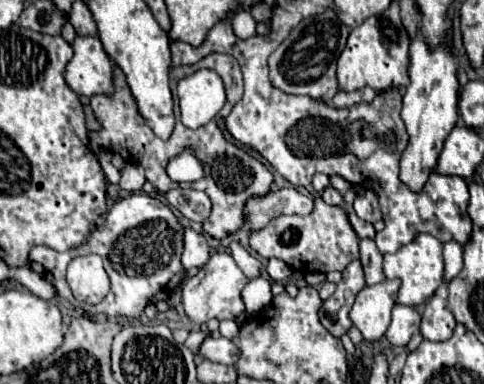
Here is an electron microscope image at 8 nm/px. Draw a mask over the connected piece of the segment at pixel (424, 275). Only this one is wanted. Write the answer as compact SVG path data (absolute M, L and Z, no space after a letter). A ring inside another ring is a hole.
M421 233L421 235L415 235L415 239L411 243L403 245L399 251L383 255L385 277L387 279L401 279L401 289L399 289L397 303L417 307L417 305L425 303L441 283L445 283L441 247L443 247L443 243L439 239L435 239L429 233Z

